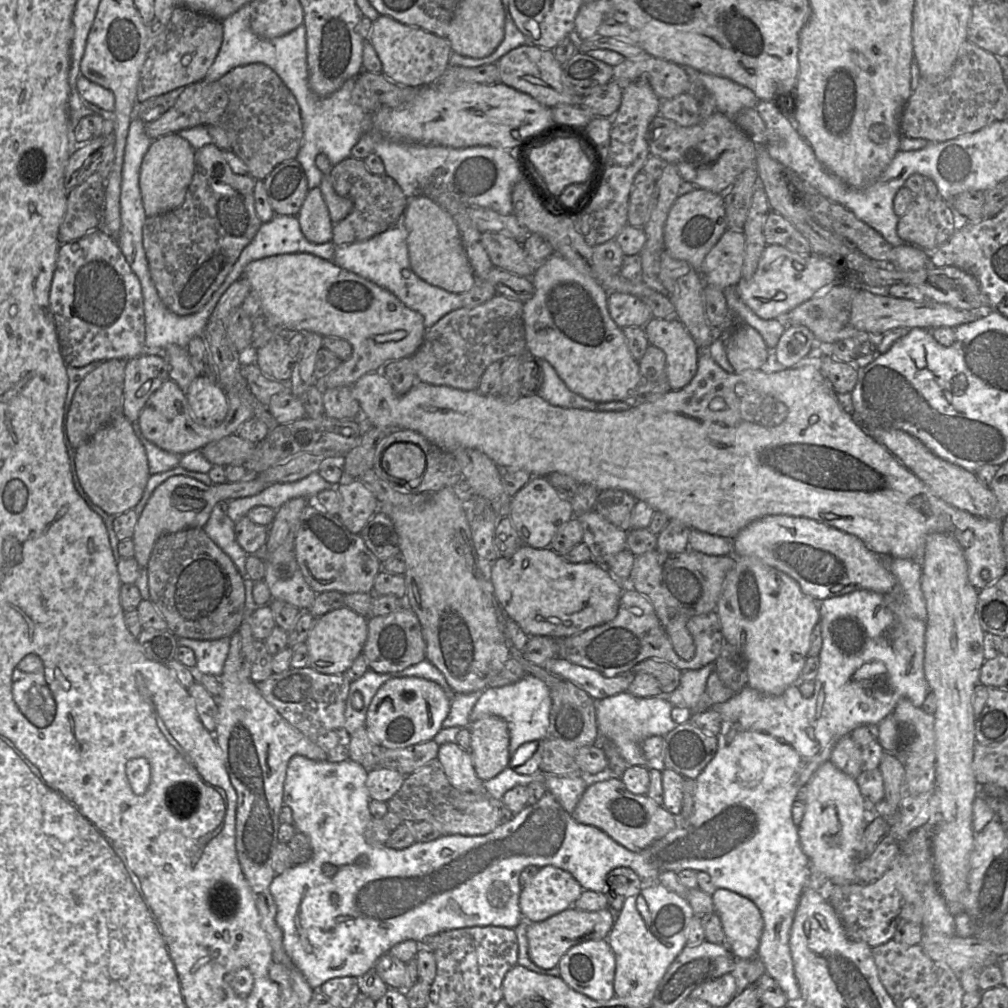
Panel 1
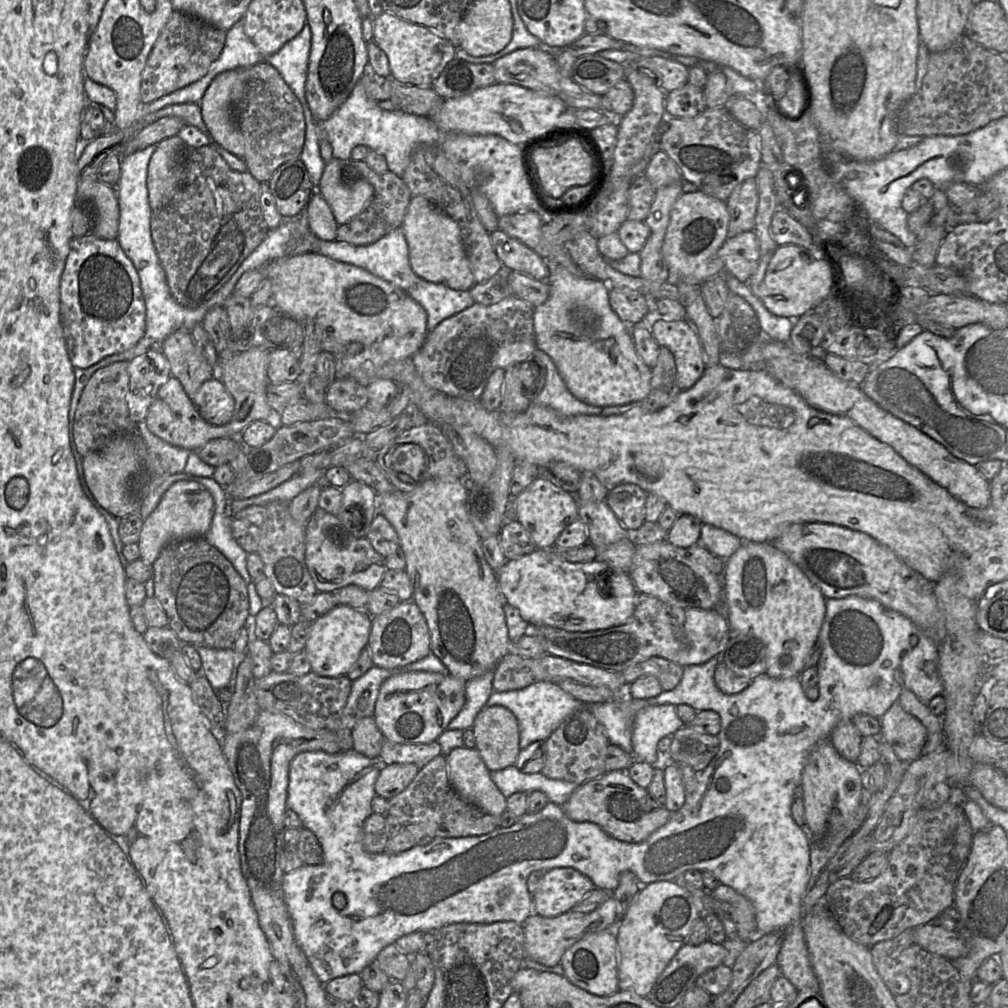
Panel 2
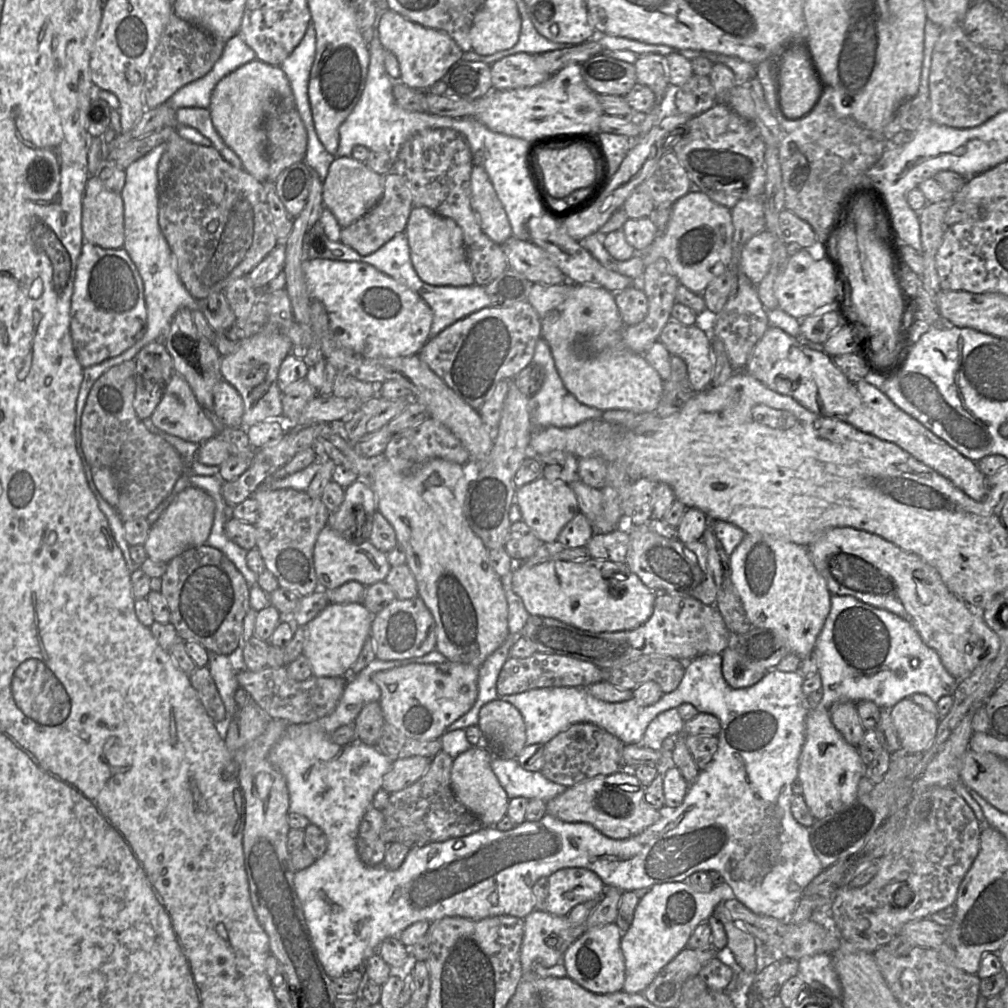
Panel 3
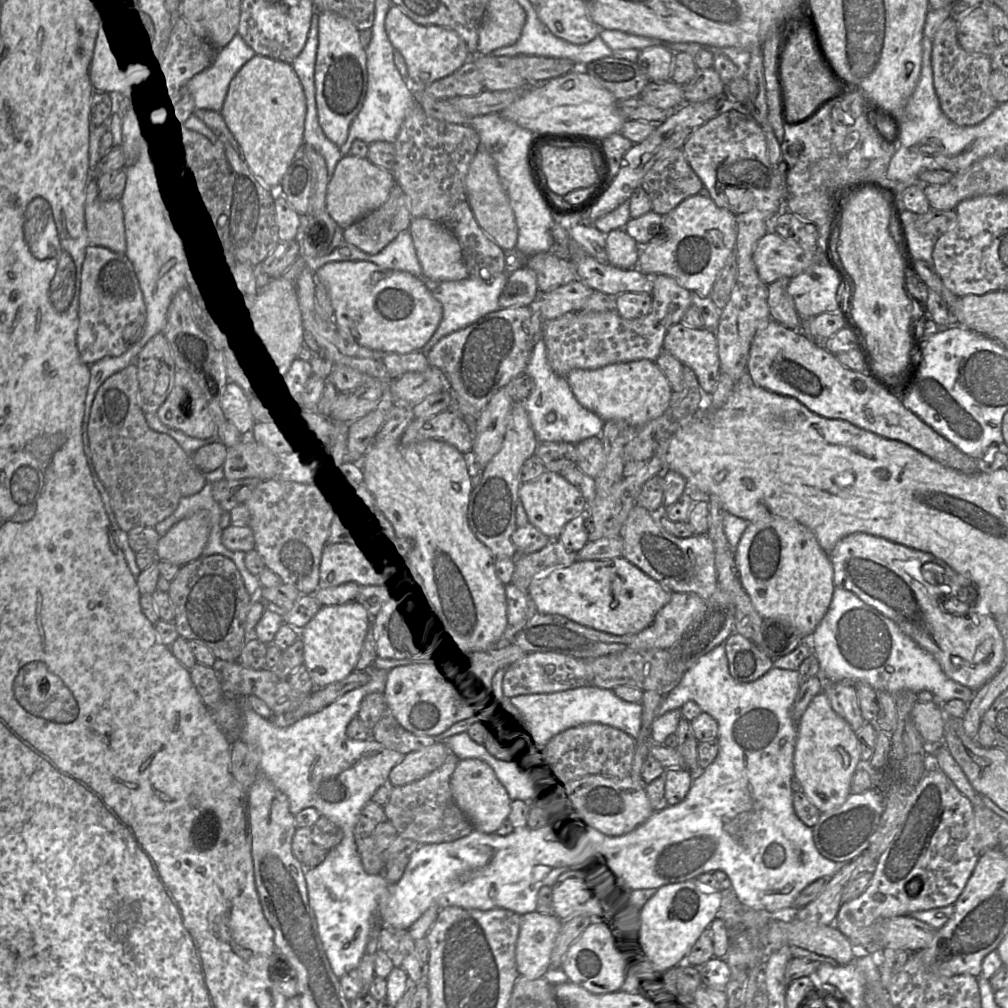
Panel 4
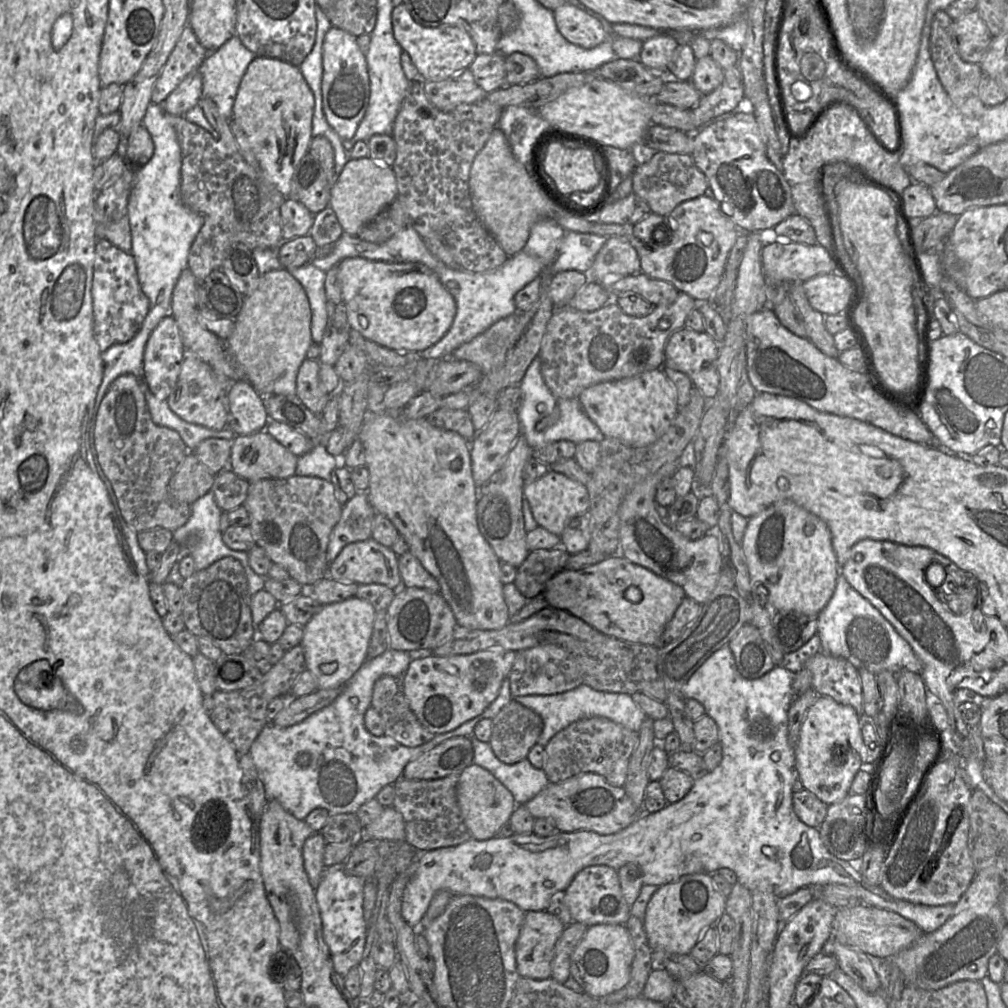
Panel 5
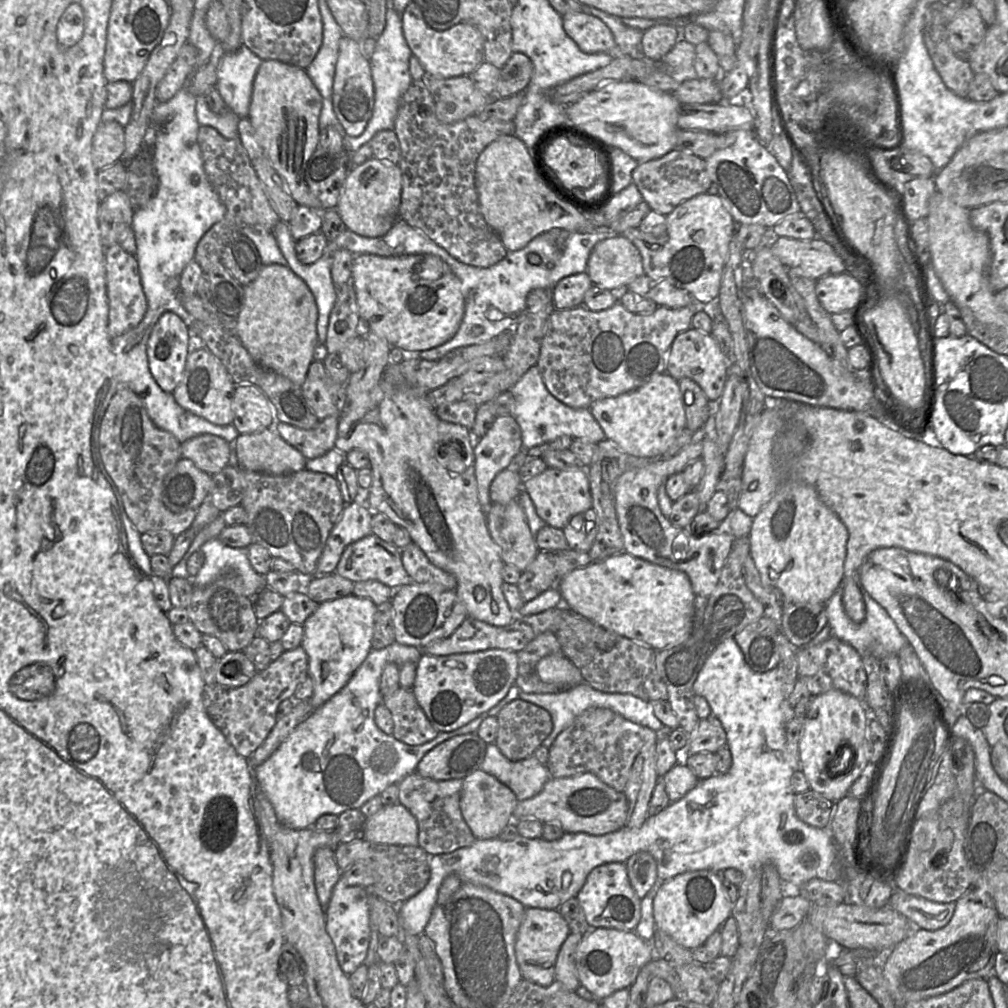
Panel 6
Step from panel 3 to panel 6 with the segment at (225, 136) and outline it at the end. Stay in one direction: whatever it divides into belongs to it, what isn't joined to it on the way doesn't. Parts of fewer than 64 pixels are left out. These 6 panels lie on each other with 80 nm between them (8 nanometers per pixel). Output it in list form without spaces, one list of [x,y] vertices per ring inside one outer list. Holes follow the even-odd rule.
[[[263,60],[253,81],[248,118],[256,139],[281,178],[286,190],[300,206],[322,214],[320,201],[305,182],[305,168],[319,147],[319,116],[322,97],[305,69],[278,60]]]

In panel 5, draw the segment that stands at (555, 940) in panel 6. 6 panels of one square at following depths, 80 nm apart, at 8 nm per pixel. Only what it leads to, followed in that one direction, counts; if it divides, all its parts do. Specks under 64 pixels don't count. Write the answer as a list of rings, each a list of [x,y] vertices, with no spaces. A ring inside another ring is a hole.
[[[547,911],[526,912],[515,952],[521,977],[551,978],[554,949],[565,925]]]

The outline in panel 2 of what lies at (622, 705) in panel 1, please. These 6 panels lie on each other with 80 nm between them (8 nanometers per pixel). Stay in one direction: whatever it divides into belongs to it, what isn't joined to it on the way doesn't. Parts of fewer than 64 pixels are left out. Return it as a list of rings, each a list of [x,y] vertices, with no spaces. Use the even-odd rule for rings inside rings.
[[[672,704],[650,705],[641,709],[634,717],[632,731],[632,753],[636,761],[652,765],[653,768],[664,770],[665,764],[662,756],[659,757],[657,744],[665,736],[673,735],[685,724],[677,716],[677,707]]]

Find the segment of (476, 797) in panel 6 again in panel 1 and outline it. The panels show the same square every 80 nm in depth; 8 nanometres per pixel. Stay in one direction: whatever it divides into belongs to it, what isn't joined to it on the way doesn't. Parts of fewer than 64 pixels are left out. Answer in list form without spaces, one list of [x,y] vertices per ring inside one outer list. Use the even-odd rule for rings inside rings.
[[[456,742],[444,743],[439,746],[437,759],[440,761],[449,782],[464,792],[484,793],[484,781],[476,774],[469,750],[461,748]]]

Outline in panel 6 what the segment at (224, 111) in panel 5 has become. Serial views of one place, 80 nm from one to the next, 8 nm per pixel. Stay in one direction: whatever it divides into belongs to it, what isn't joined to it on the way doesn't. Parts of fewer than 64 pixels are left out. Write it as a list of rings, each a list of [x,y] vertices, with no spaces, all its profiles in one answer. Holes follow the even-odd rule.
[[[243,45],[235,52],[218,54],[217,81],[214,87],[229,110],[239,118],[248,116],[253,81],[262,61]]]

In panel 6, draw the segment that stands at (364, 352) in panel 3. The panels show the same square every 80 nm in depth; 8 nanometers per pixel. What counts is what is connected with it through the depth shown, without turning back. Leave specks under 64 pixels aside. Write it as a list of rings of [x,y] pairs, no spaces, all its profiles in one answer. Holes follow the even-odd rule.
[[[357,255],[353,260],[350,282],[354,287],[360,317],[357,335],[373,333],[386,340],[392,348],[406,353],[429,350],[449,341],[457,333],[464,316],[465,302],[461,282],[450,267],[434,255]]]

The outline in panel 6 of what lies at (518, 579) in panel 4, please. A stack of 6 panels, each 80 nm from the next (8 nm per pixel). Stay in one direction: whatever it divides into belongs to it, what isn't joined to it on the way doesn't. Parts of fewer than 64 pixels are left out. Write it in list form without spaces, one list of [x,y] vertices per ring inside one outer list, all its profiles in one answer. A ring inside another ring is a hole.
[[[539,550],[534,560],[521,572],[516,585],[524,602],[534,599],[557,584],[555,552]]]

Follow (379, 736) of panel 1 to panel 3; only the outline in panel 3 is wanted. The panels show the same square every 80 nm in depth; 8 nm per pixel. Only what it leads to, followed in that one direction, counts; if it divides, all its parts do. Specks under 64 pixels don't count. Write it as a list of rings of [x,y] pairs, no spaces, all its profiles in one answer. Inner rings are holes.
[[[446,661],[437,664],[413,663],[372,675],[381,690],[380,706],[385,722],[403,736],[416,740],[440,739],[449,725],[466,714],[477,695],[479,668]]]

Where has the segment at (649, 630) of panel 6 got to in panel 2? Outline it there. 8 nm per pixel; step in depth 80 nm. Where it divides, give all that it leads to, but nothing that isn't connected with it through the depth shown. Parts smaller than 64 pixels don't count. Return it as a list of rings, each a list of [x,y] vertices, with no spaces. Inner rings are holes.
[[[537,548],[530,554],[507,560],[495,573],[503,604],[505,602],[517,608],[530,626],[547,625],[568,632],[588,632],[627,623],[634,613],[639,594],[627,572],[614,570],[599,559],[579,563],[568,562],[546,549]]]

